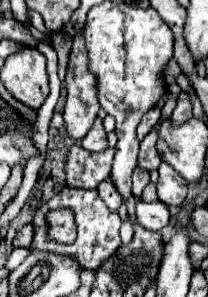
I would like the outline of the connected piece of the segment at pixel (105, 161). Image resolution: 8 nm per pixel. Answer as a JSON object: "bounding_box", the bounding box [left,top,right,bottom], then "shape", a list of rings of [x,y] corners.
{"bounding_box":[67,146,115,188],"shape":[[[73,146],[67,156],[67,186],[69,188],[97,188],[109,178],[115,148],[103,152],[89,152],[83,146]]]}

